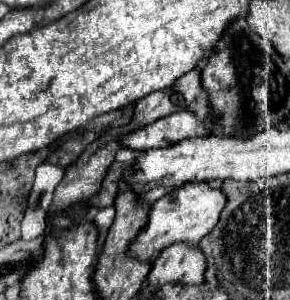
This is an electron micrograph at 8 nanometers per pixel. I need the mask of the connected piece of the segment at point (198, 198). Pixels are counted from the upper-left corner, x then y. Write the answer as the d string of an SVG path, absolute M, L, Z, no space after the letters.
M193 182L185 184L183 188L175 188L151 206L147 226L129 244L129 256L135 256L141 262L153 262L165 246L171 246L175 242L199 244L199 240L215 228L223 206L225 194L221 190L209 188L205 182Z

